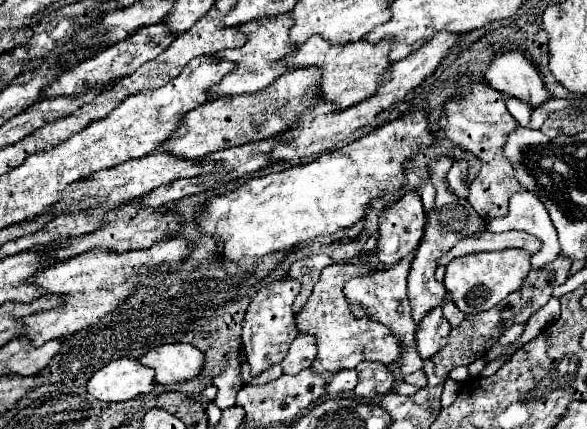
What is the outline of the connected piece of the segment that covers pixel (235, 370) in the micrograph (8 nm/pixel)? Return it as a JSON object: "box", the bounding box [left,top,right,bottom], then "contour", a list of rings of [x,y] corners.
{"box":[213,348,251,410],"contour":[[[241,348],[229,354],[225,370],[213,378],[213,384],[219,388],[217,398],[213,400],[221,410],[235,406],[235,396],[251,378],[249,364],[245,364],[245,352]]]}

